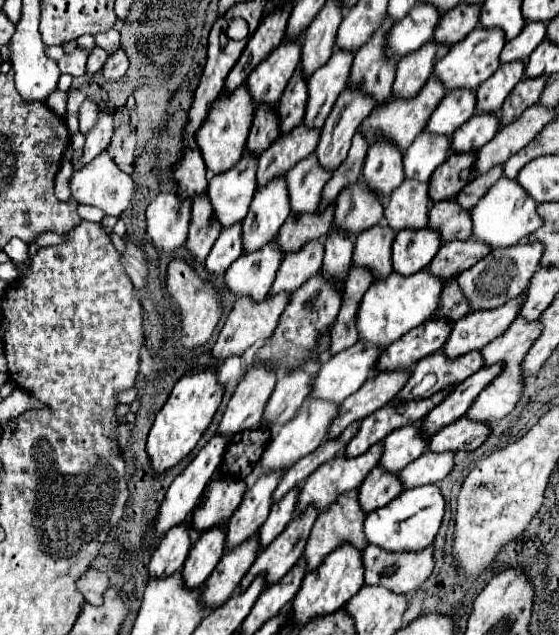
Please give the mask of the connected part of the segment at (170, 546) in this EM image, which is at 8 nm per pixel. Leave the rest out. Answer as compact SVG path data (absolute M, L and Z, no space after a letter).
M182 522L180 526L168 530L164 538L160 540L158 548L152 554L152 560L148 564L148 576L150 580L156 578L168 578L174 572L178 572L192 548L192 534L190 524Z

